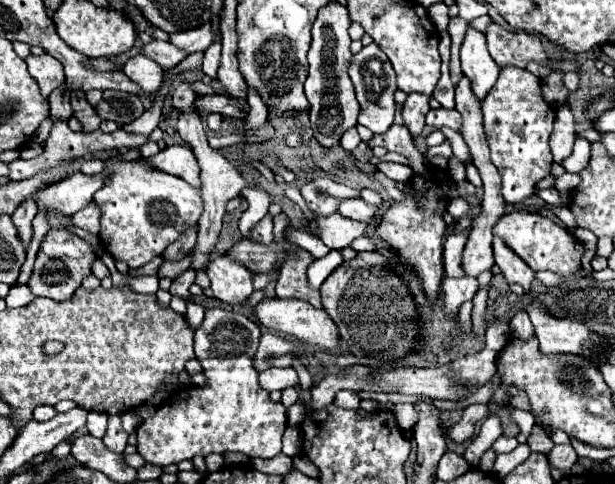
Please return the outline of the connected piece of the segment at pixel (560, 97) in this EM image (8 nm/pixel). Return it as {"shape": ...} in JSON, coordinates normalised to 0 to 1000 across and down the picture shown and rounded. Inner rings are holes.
{"shape":[[[904,145],[894,157],[888,157],[881,169],[881,202],[888,211],[894,211],[898,223],[914,219],[920,211],[920,198],[924,198],[924,186],[914,174],[914,157],[917,157],[917,149]]]}

